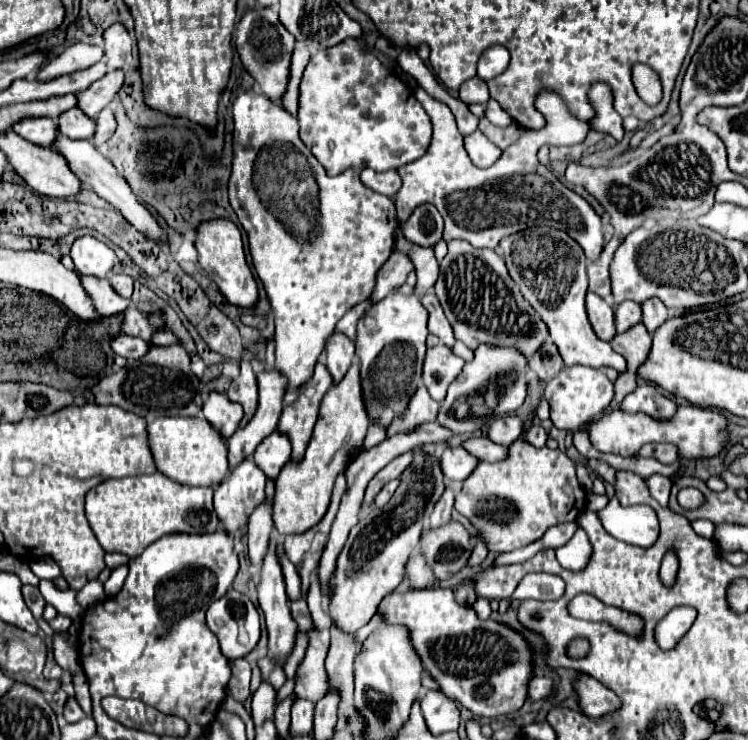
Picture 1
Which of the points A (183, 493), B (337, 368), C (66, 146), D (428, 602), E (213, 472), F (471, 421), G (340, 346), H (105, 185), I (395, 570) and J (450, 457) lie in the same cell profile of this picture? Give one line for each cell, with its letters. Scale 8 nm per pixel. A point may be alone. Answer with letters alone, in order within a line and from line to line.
A
B G
C H
D
E
F
I
J

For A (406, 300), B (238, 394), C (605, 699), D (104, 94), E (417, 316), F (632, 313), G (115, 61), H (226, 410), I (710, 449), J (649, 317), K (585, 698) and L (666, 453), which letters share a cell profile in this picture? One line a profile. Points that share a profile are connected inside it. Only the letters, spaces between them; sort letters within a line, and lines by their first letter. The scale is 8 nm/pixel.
A E
B
C K
D
F
G
H
I
J
L

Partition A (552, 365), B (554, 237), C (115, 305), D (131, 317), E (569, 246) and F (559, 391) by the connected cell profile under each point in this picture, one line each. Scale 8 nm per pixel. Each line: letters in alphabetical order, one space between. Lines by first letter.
A
B E
C
D
F

